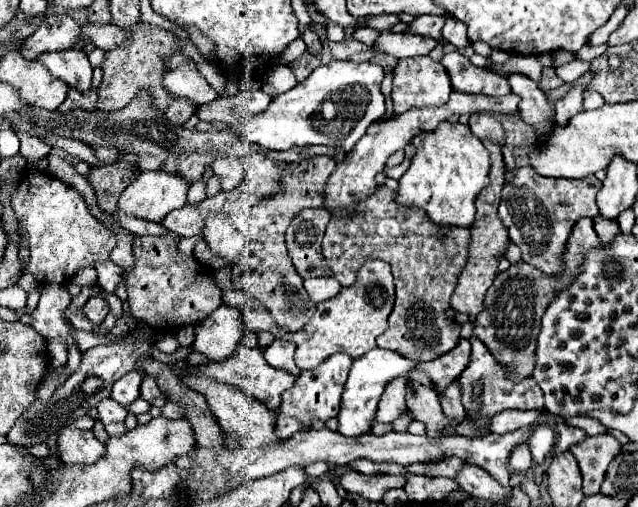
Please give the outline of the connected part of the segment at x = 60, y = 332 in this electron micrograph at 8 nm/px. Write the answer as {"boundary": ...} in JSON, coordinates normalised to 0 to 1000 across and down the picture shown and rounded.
{"boundary":[[[71,560],[64,576],[64,596],[49,615],[49,643],[74,671],[92,667],[105,682],[114,682],[114,659],[108,651],[108,635],[96,623],[96,611],[111,596],[111,580],[89,560]]]}

